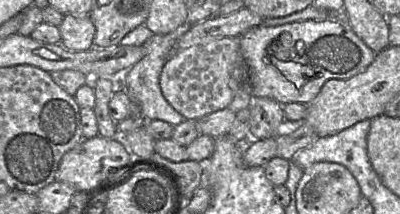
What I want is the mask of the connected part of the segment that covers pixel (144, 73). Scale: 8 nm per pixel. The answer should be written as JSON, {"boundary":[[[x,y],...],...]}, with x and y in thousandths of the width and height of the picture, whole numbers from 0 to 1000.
{"boundary":[[[378,168],[360,206],[363,257],[325,318],[310,350],[308,425],[323,449],[325,472],[335,472],[353,495],[358,537],[368,565],[403,561],[440,589],[458,575],[465,556],[448,533],[410,458],[400,411],[400,350],[405,322],[423,276],[438,248],[440,168]]]}

